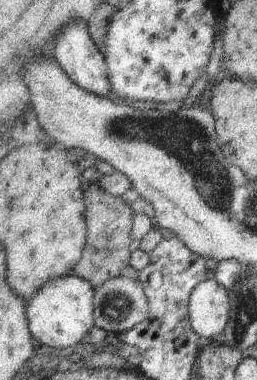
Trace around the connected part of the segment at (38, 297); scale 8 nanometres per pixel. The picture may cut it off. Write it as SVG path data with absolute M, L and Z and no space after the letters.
M71 274L51 280L35 294L33 300L26 302L27 318L30 329L38 344L47 344L58 353L67 353L86 340L91 328L96 325L94 285L83 277Z

